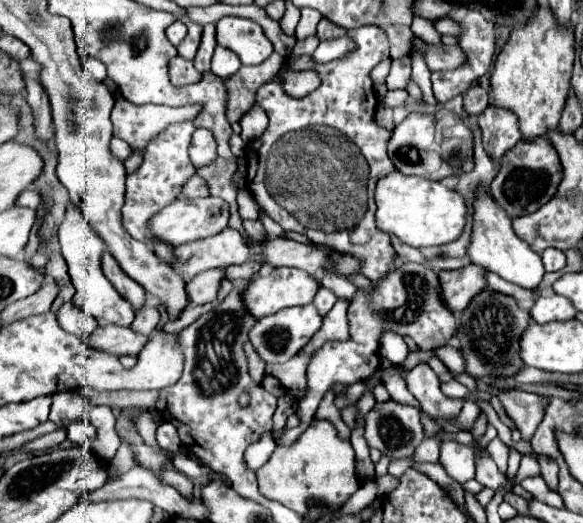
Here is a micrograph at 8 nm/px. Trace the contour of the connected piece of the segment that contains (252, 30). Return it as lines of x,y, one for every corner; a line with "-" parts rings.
222,17
216,25
218,45
234,51
242,65
260,65
274,51
258,23
242,17

